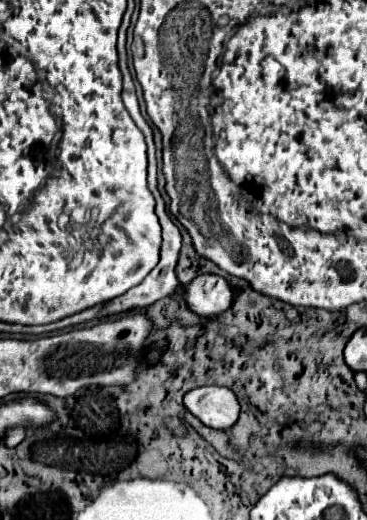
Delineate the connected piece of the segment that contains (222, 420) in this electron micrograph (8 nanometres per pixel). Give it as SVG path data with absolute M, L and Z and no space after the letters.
M199 386L183 398L185 408L205 426L229 430L239 418L239 402L225 386Z

